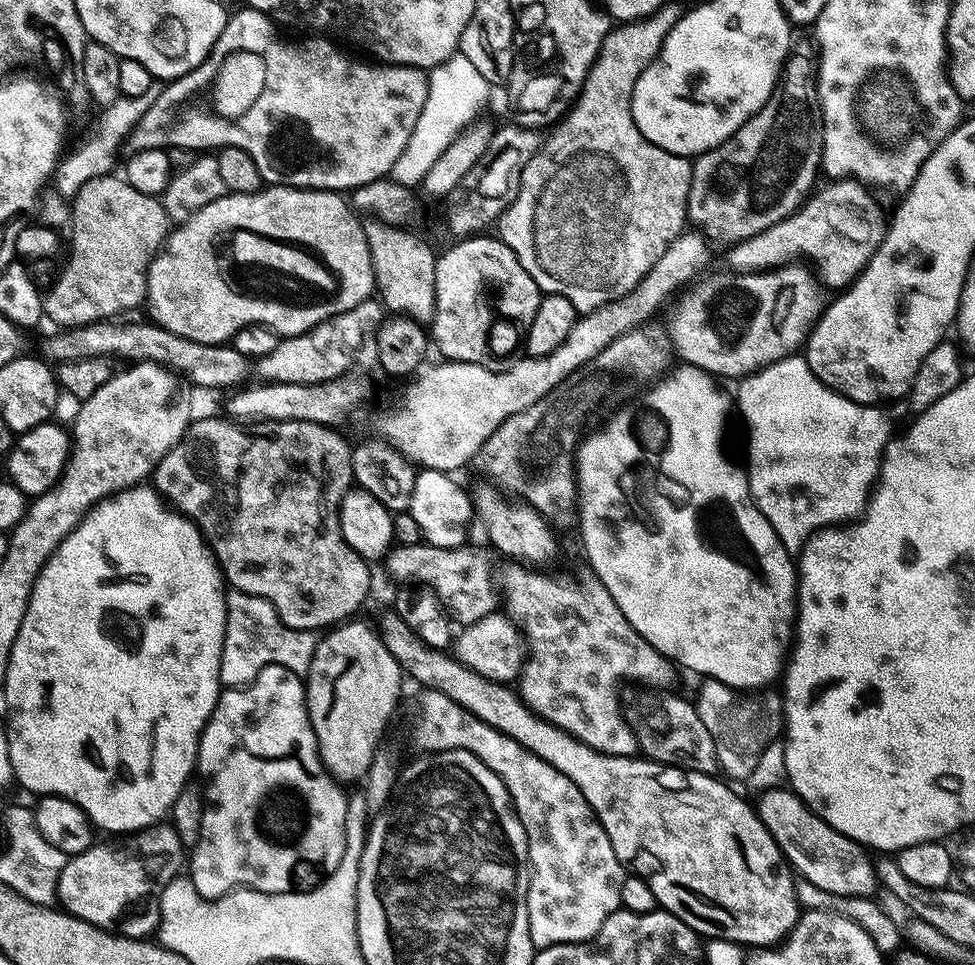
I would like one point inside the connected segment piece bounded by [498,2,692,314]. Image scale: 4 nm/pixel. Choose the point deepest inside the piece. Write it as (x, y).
(598, 205)

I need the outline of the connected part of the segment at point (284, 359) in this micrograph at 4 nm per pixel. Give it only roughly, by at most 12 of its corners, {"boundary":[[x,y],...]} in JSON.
{"boundary":[[379,299],[285,336],[254,372],[268,384],[338,380],[371,349]]}

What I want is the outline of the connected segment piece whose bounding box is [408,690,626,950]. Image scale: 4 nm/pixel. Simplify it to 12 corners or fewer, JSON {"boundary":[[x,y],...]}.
{"boundary":[[417,691],[417,753],[466,750],[528,839],[533,949],[621,911],[626,869],[582,790],[446,694]]}

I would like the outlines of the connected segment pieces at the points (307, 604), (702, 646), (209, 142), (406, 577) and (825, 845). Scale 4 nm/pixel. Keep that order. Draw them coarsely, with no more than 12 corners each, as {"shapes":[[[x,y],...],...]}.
{"shapes":[[[193,419],[154,486],[224,579],[297,630],[372,588],[352,450],[301,420]],[[681,363],[576,449],[587,567],[673,665],[756,690],[798,568]],[[233,11],[132,152],[241,148],[265,185],[383,180],[428,72]],[[396,544],[400,586],[423,586],[457,625],[495,613],[494,568],[471,546]],[[787,787],[755,810],[784,859],[832,895],[875,897],[869,849]]]}

